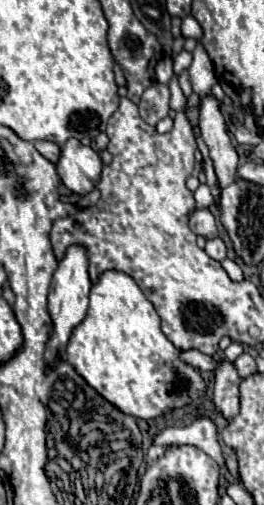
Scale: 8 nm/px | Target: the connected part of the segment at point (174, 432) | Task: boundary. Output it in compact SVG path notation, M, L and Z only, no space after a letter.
M199 416L191 426L165 428L153 436L153 444L159 444L159 446L169 446L175 442L177 444L193 444L197 448L203 448L219 466L225 464L221 446L217 442L215 422L209 416Z

